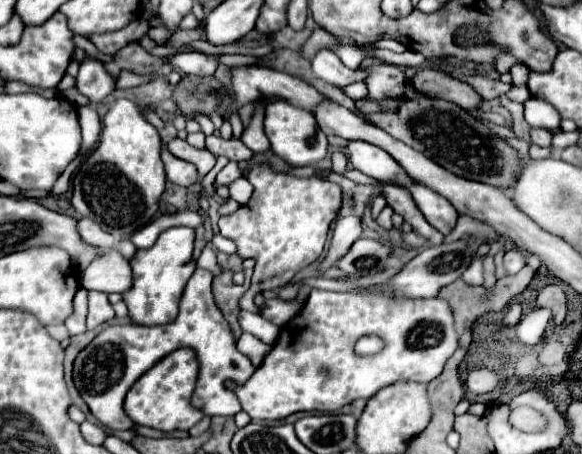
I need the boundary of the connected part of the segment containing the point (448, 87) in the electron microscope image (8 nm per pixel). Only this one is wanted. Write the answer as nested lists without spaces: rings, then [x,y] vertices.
[[[420,70],[414,76],[414,84],[422,88],[422,92],[434,92],[434,96],[442,96],[444,100],[450,100],[466,110],[476,110],[482,104],[482,96],[466,82],[450,78],[444,72],[434,72],[434,70]]]

